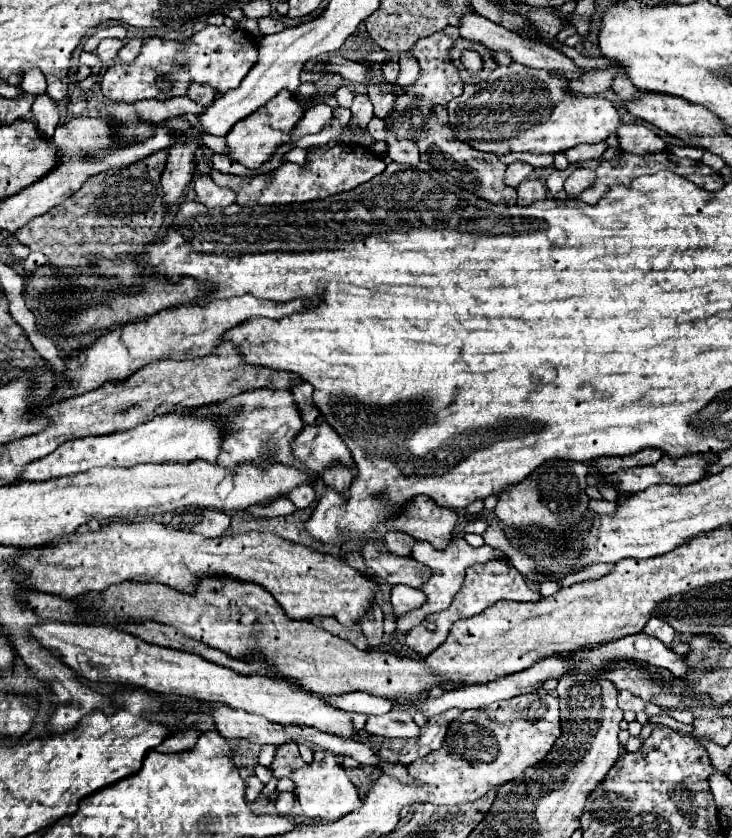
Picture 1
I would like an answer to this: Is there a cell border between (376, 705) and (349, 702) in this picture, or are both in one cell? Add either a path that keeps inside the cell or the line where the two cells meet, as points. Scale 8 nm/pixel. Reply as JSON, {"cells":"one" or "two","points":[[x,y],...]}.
{"cells":"one","points":[[363,703]]}

